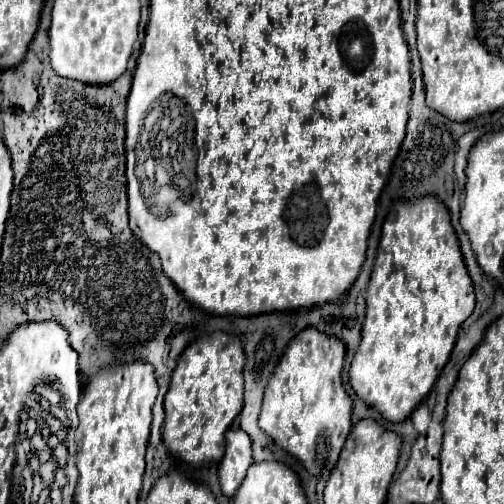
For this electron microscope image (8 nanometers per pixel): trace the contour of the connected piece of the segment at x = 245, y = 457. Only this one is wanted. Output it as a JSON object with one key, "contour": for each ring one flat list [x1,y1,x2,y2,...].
{"contour":[[230,428,226,432,226,450,218,468,218,478,224,496,232,498,236,494,250,464,252,464,252,450,248,434,240,428]]}

